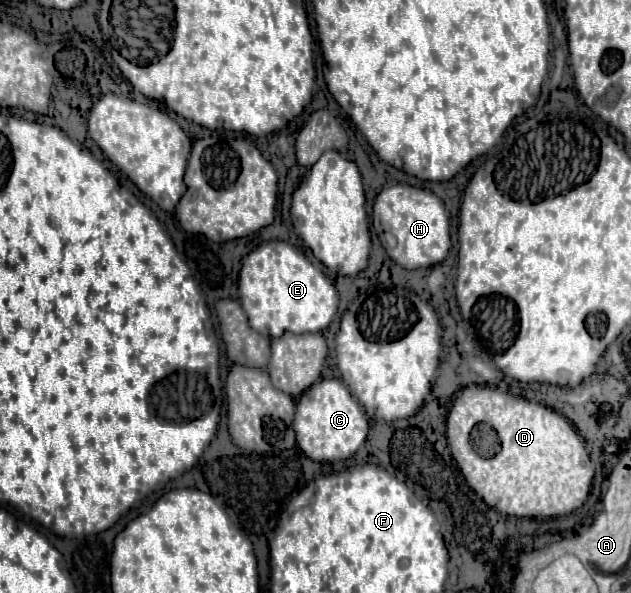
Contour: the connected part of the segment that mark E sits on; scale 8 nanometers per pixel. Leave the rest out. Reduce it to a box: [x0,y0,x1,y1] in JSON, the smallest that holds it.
[238,242,338,338]

